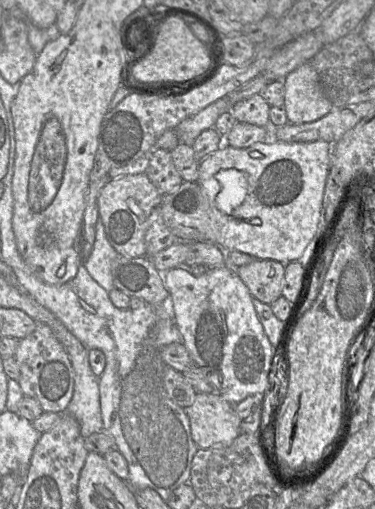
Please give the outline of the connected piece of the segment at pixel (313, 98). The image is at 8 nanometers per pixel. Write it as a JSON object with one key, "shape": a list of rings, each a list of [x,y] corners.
{"shape":[[[309,62],[290,72],[283,79],[283,83],[285,87],[283,104],[289,123],[314,122],[333,108],[318,73]]]}

